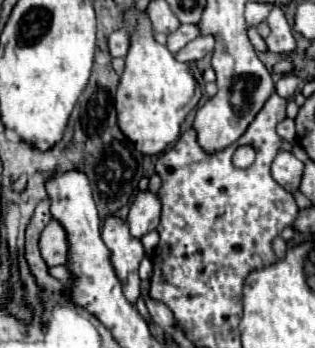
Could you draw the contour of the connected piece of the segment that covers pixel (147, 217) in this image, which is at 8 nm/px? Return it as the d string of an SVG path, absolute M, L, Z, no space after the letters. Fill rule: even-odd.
M151 190L137 192L127 216L131 234L135 238L141 238L143 234L155 230L159 226L159 220L161 220L161 198Z

